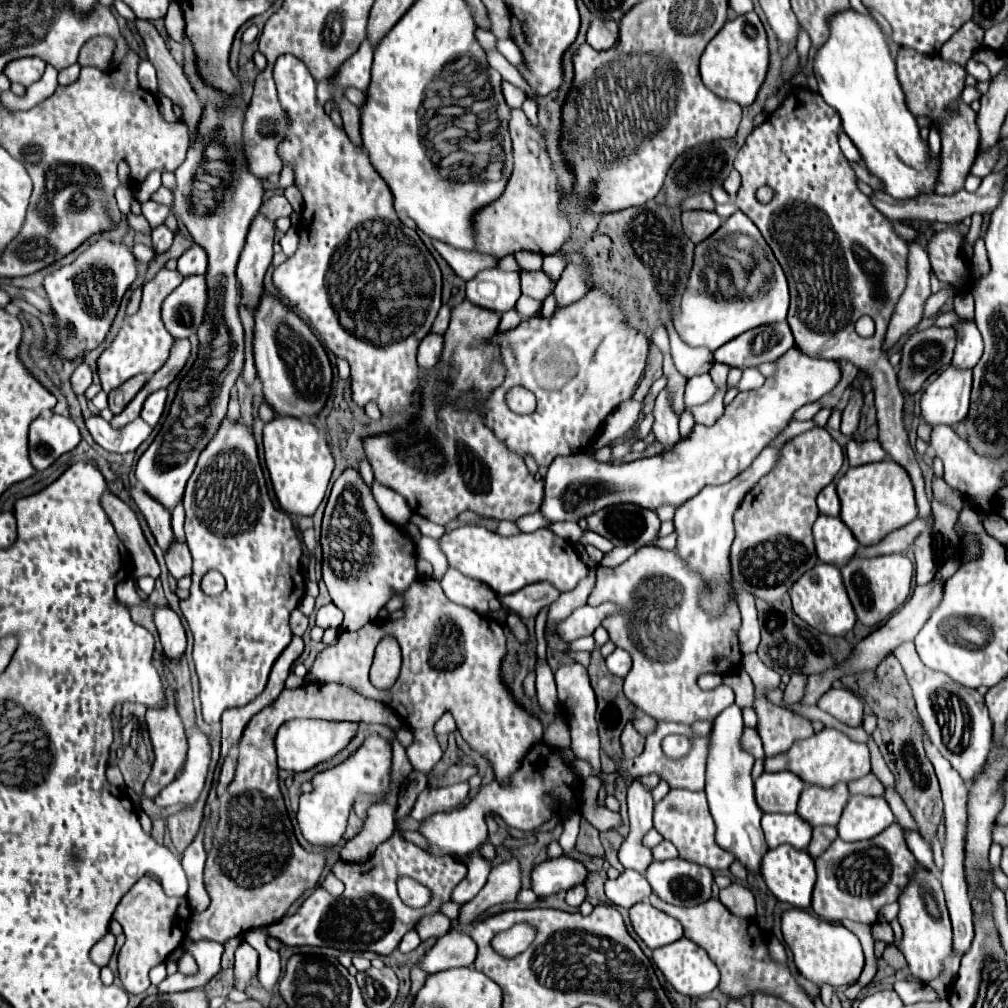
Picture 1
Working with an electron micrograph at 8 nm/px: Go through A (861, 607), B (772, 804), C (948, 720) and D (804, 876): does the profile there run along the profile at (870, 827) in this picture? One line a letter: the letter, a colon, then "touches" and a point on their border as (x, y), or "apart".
A: apart
B: apart
C: apart
D: apart

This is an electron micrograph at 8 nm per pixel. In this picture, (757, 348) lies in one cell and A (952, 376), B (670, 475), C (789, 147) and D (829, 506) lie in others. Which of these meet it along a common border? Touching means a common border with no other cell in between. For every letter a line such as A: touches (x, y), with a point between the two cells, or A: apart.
A: apart
B: touches (784, 353)
C: touches (791, 332)
D: apart

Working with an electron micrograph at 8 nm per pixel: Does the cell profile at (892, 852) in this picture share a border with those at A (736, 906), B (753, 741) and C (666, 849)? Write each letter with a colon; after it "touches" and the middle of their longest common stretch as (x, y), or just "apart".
A: apart
B: apart
C: apart

